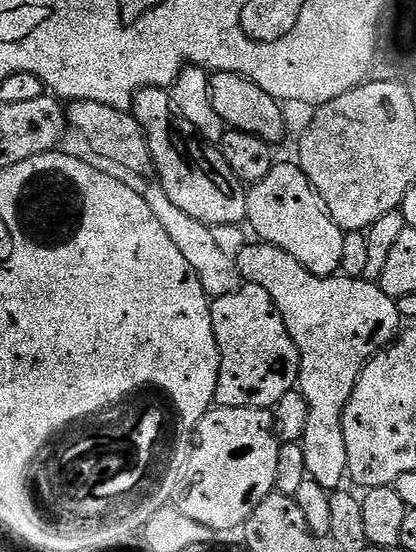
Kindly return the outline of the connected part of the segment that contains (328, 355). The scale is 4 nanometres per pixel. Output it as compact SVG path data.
M261 240L247 244L236 257L238 270L249 285L264 288L276 304L288 332L298 349L300 372L297 389L302 391L304 400L308 400L308 428L300 443L304 452L304 464L309 481L320 484L320 488L334 492L348 478L348 448L344 448L344 428L342 417L348 400L356 388L360 372L377 354L383 353L399 337L400 319L395 299L381 290L375 283L365 282L362 278L331 276L318 278L308 272L288 252L275 246L269 246Z

